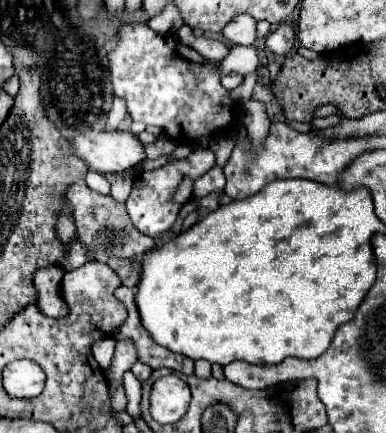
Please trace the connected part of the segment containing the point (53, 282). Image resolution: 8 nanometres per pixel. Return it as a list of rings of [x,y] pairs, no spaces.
[[[58,264],[40,268],[34,272],[34,288],[38,292],[38,310],[50,318],[64,318],[70,310],[68,304],[62,302],[62,276],[64,268]]]

